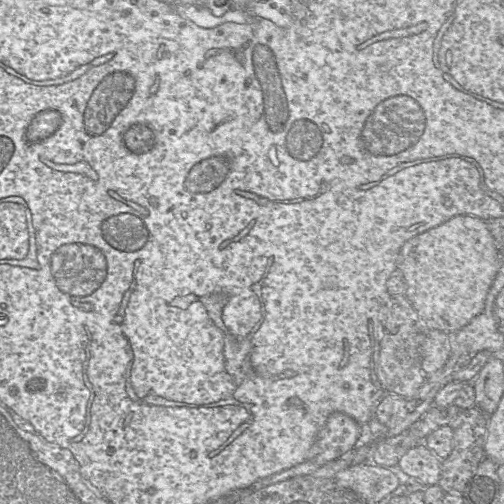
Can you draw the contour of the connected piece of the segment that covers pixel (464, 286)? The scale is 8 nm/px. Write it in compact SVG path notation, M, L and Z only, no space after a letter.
M457 215L405 242L399 253L398 272L406 283L405 297L425 328L453 335L483 311L488 291L502 262L499 247L484 220L471 215Z

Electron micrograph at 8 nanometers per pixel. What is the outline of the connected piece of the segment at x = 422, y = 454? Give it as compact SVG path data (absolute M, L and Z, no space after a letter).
M419 443L399 459L398 466L405 474L418 479L428 487L438 484L442 461L425 443Z

